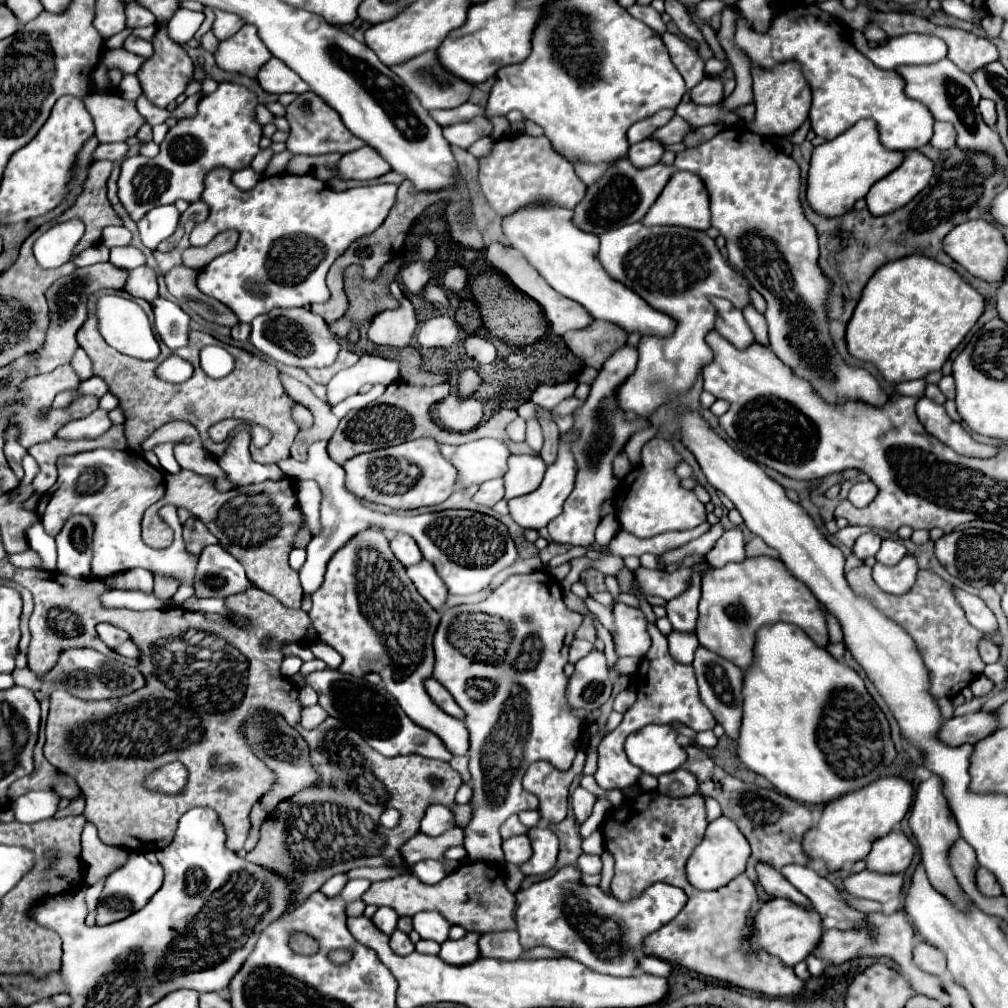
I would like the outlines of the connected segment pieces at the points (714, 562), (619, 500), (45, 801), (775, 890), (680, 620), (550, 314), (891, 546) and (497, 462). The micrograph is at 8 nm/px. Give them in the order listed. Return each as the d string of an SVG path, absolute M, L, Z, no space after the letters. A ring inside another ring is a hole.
M740 529L724 531L724 535L716 541L714 549L706 555L706 561L712 567L724 567L730 561L740 563L742 559L746 559L746 549L744 549L744 537Z
M650 439L642 447L640 465L626 475L616 491L614 509L620 525L636 537L654 537L666 531L684 531L694 529L706 521L706 509L696 499L694 491L688 491L680 485L674 467L680 463L680 455L672 449L666 439Z
M34 791L18 797L11 805L15 819L34 823L52 817L57 812L60 797L54 791Z
M758 863L756 865L756 873L758 873L758 881L764 887L764 891L768 895L776 895L776 897L786 897L792 903L800 905L800 907L808 907L810 909L810 901L806 899L806 895L802 895L794 885L790 885L782 873L766 863Z
M694 571L692 579L690 579L690 587L682 595L678 595L666 603L668 619L670 619L672 627L678 631L694 631L694 627L696 627L700 579L702 579L700 571Z
M492 243L492 245L486 249L486 255L484 255L484 257L486 257L486 263L488 263L490 267L494 267L494 269L500 271L500 273L504 273L504 275L508 277L508 281L510 281L518 291L522 291L524 295L528 295L530 299L534 299L534 301L544 309L544 313L546 313L546 317L548 317L548 321L550 321L550 327L554 329L556 335L564 335L566 331L582 329L582 327L586 327L588 323L592 323L592 321L590 321L590 315L586 315L586 311L582 311L582 307L578 307L578 303L574 303L574 301L570 301L570 299L558 295L558 293L538 275L538 271L534 271L534 267L530 267L530 263L526 263L526 259L524 259L524 255L522 255L520 251L516 251L516 249L512 249L512 247L504 247L504 245L500 245L500 243Z
M886 539L882 541L880 551L876 553L876 561L886 565L886 567L894 567L900 563L900 559L906 555L906 547L900 541L894 539Z
M476 439L476 441L470 441L466 445L460 445L450 461L458 469L458 485L470 487L470 485L480 485L488 479L504 477L508 471L508 465L506 465L508 457L510 457L510 451L502 441L498 441L498 439Z

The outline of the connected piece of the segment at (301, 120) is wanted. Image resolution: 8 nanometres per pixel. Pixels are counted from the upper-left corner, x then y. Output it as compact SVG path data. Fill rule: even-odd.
M312 91L298 95L296 101L292 101L286 107L286 119L290 123L290 137L286 141L288 151L292 153L306 153L306 155L322 155L322 153L348 153L354 149L362 147L362 139L354 137L342 123L340 115L326 105L318 95L314 95Z

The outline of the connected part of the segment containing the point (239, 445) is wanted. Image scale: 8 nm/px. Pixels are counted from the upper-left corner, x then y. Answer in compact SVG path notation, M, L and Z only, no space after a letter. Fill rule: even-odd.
M246 429L234 433L234 439L230 441L226 453L218 459L218 465L226 473L228 481L234 483L234 487L260 483L267 479L290 479L290 475L284 473L278 465L262 465L250 457L250 433Z

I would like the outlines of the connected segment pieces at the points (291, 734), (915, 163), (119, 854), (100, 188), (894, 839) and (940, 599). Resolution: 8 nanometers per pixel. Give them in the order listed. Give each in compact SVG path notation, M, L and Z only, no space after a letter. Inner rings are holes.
M256 709L254 715L250 719L246 719L246 723L242 725L242 735L248 739L250 749L254 751L254 755L268 765L268 769L276 775L274 785L270 787L268 795L264 795L250 811L250 819L258 819L258 821L266 821L266 817L270 813L274 813L274 807L292 797L294 793L298 793L300 789L304 789L306 785L318 783L318 775L314 773L310 761L308 761L308 747L306 741L302 739L302 735L290 727L286 723L286 719L280 713L270 713L266 709Z
M904 151L904 161L890 175L872 185L866 195L872 215L892 213L910 203L932 179L934 163L920 151Z
M86 823L82 831L82 861L88 886L114 873L126 863L128 857L126 849L104 845L96 835L96 827L92 823Z
M94 161L88 167L88 177L84 181L84 189L74 201L70 209L66 209L56 221L68 221L68 219L82 219L86 225L84 237L76 245L76 255L84 251L86 247L98 245L101 241L102 229L106 225L120 225L120 217L114 213L106 199L106 179L112 171L110 161Z
M892 831L872 845L866 869L874 873L904 873L914 859L914 851L914 843L902 831Z
M860 565L858 569L854 569L846 575L848 585L852 587L852 591L858 597L866 597L888 619L892 619L894 623L904 627L904 631L914 639L916 649L920 651L924 665L928 669L932 697L936 697L936 699L954 697L964 687L968 687L978 675L982 675L984 661L980 659L976 645L978 645L978 639L982 639L984 635L966 621L964 611L956 603L948 581L944 581L942 577L938 577L930 571L918 571L918 579L916 579L914 587L908 593L896 597L896 595L884 593L874 583L870 573L872 573L870 567Z

